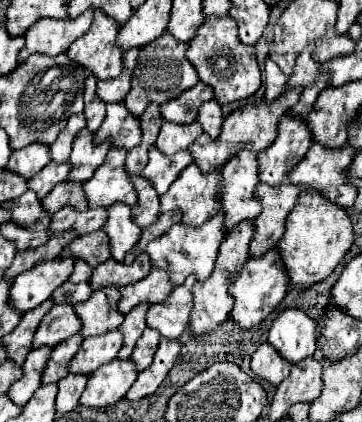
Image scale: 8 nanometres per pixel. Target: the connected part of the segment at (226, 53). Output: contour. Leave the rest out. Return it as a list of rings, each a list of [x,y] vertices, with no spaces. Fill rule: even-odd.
[[[230,17],[206,19],[202,23],[202,27],[198,29],[196,37],[188,43],[186,57],[194,65],[194,69],[198,71],[200,81],[206,83],[208,87],[212,87],[214,99],[220,105],[248,99],[262,85],[258,61],[256,61],[256,55],[254,55],[254,47],[246,47],[246,45],[240,43],[238,27],[236,27],[234,19],[230,19]]]

